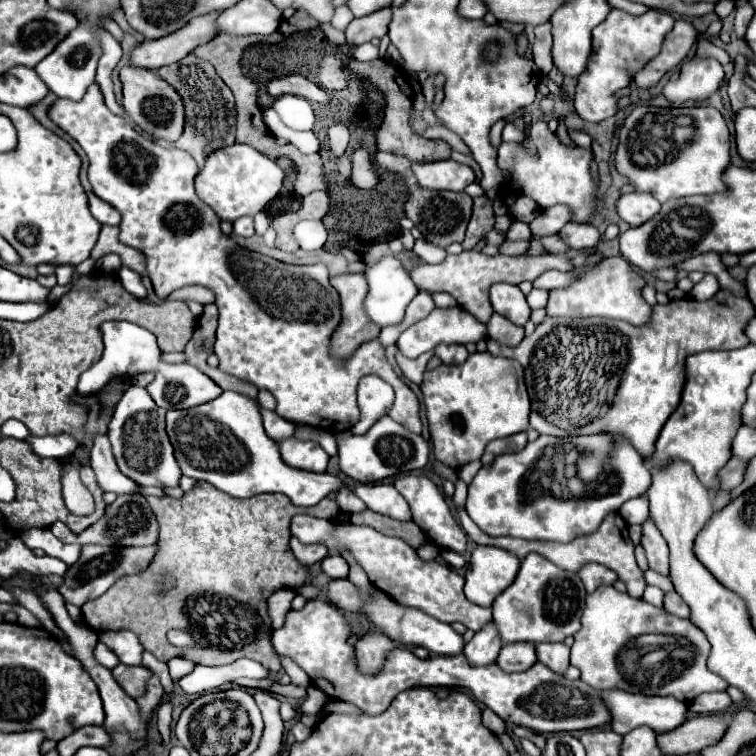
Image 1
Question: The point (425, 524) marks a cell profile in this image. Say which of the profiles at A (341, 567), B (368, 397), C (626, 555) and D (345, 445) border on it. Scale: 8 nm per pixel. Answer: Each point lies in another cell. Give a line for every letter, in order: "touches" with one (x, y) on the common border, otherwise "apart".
A: apart
B: apart
C: touches (460, 525)
D: touches (410, 472)

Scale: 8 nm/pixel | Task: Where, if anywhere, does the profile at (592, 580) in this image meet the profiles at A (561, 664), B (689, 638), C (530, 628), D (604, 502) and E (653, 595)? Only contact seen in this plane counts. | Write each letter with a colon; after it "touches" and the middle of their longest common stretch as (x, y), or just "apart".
A: apart
B: touches (599, 586)
C: touches (582, 582)
D: apart
E: apart

